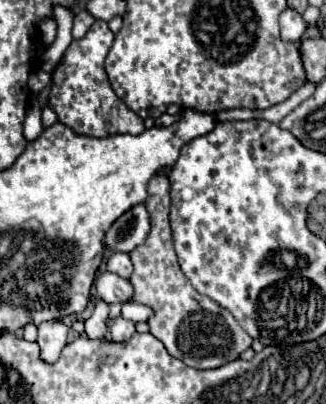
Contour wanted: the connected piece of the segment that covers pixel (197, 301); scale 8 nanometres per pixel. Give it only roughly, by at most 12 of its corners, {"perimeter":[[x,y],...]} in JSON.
{"perimeter":[[153,175],[151,231],[129,253],[149,331],[175,359],[215,369],[253,339],[179,269],[169,179]]}

